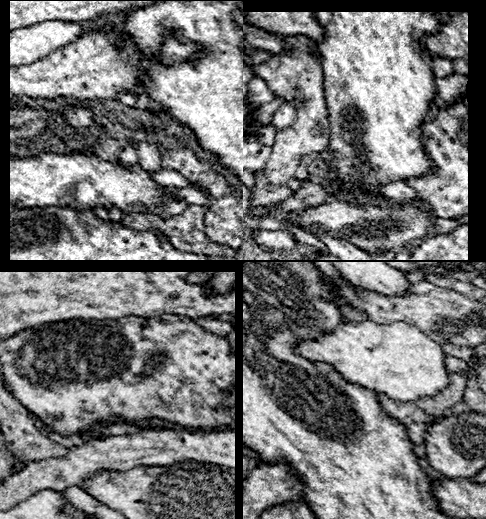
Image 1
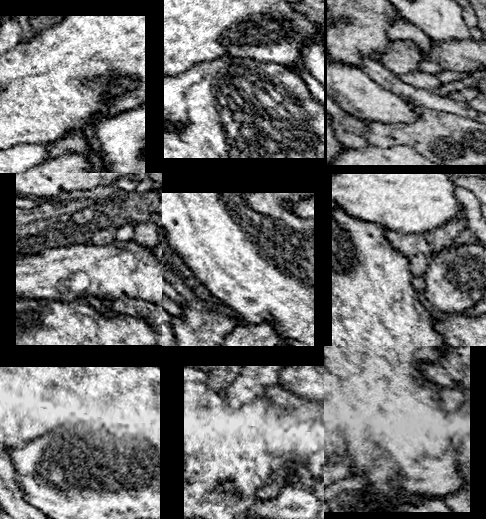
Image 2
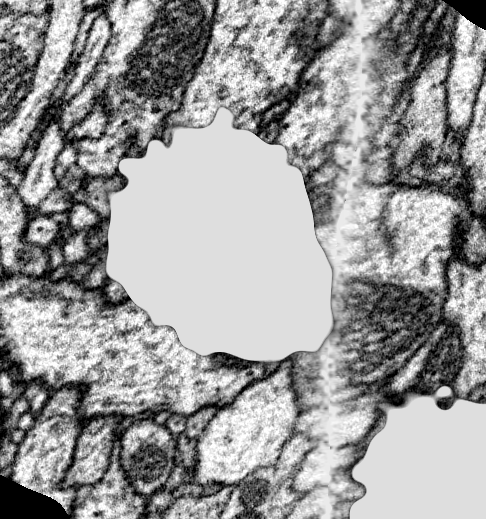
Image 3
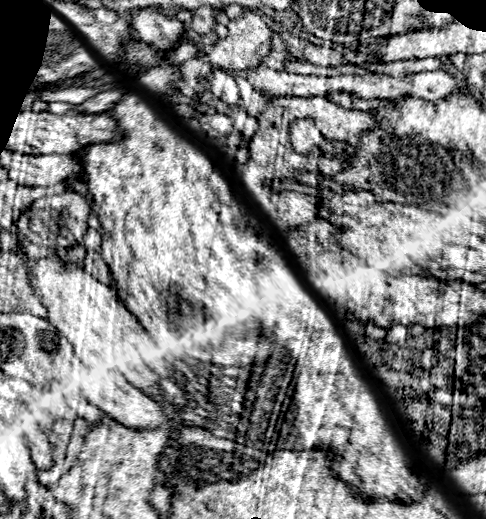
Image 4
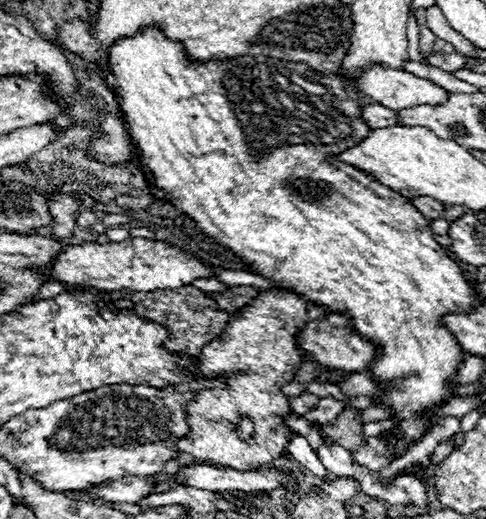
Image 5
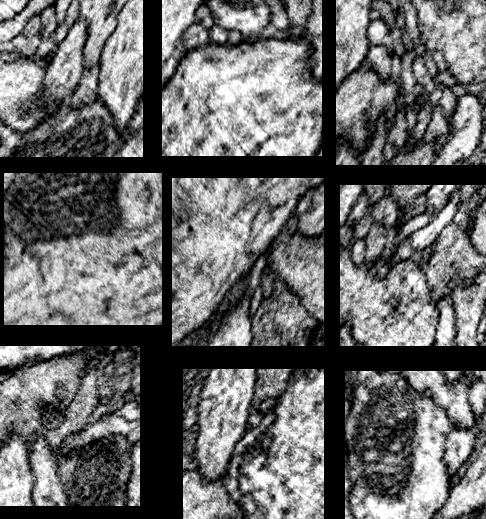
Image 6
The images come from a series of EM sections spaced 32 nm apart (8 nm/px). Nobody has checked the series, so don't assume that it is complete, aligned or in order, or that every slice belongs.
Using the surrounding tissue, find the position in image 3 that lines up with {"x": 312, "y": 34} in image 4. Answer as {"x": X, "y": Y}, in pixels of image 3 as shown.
{"x": 3, "y": 120}

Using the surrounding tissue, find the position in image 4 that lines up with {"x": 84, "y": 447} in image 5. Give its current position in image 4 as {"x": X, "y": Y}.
{"x": 460, "y": 157}

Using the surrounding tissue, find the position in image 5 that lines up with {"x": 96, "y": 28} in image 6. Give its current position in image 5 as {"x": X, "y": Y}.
{"x": 442, "y": 117}

